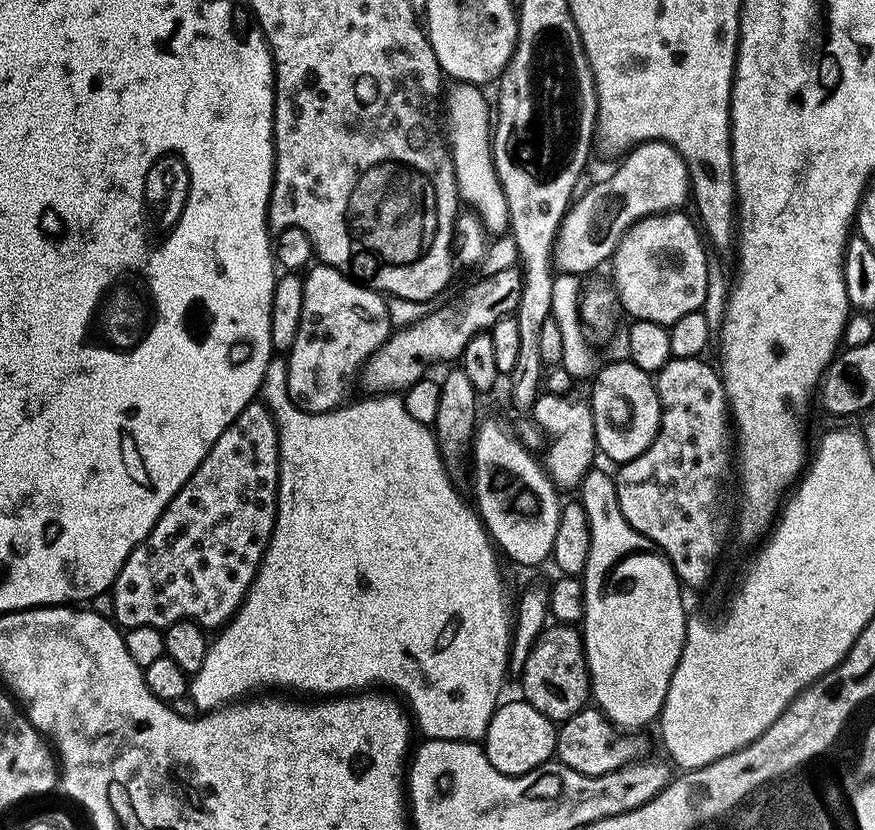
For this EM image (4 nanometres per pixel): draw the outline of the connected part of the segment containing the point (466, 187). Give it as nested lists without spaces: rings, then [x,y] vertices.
[[[459,82],[453,83],[451,85],[453,88],[449,90],[448,92],[448,136],[447,136],[447,132],[446,132],[446,140],[447,143],[450,145],[450,151],[452,153],[452,165],[454,166],[454,170],[456,171],[456,190],[459,196],[459,199],[461,201],[464,200],[467,205],[467,207],[469,209],[471,209],[471,211],[475,212],[477,214],[477,216],[480,217],[481,222],[484,224],[484,227],[487,228],[487,231],[489,233],[494,234],[494,232],[500,232],[503,230],[503,232],[505,231],[505,229],[507,229],[509,227],[509,220],[508,220],[508,210],[507,210],[507,202],[506,202],[506,198],[504,197],[503,194],[503,188],[500,185],[499,182],[499,178],[497,178],[496,176],[496,172],[495,172],[495,164],[492,161],[492,141],[490,139],[490,100],[488,97],[488,100],[486,97],[483,96],[481,91],[481,89],[479,87],[477,87],[477,85],[475,84],[461,84]]]

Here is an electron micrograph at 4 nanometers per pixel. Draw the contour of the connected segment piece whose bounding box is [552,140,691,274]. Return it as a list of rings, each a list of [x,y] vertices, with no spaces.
[[[661,140],[644,141],[630,148],[622,159],[624,160],[619,164],[618,170],[592,185],[582,196],[580,194],[565,213],[552,248],[552,265],[557,273],[588,274],[600,264],[605,265],[616,251],[622,234],[631,225],[636,224],[642,217],[677,211],[684,206],[684,202],[686,204],[689,201],[691,180],[685,160],[676,148]]]

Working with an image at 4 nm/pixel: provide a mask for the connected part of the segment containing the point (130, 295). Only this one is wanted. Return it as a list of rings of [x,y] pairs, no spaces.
[[[124,268],[120,276],[112,276],[104,284],[104,292],[96,296],[92,312],[88,312],[88,324],[84,324],[84,340],[80,348],[100,348],[100,352],[112,352],[112,356],[136,356],[136,348],[152,336],[156,320],[160,320],[160,308],[156,308],[156,296],[152,296],[152,284],[148,284],[148,272],[144,268]]]

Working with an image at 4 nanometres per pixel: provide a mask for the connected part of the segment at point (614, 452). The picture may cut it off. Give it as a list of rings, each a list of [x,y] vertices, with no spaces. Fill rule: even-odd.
[[[627,358],[616,360],[598,372],[590,395],[596,447],[601,457],[613,460],[613,465],[619,466],[638,458],[658,434],[660,403],[656,381],[649,372]]]

